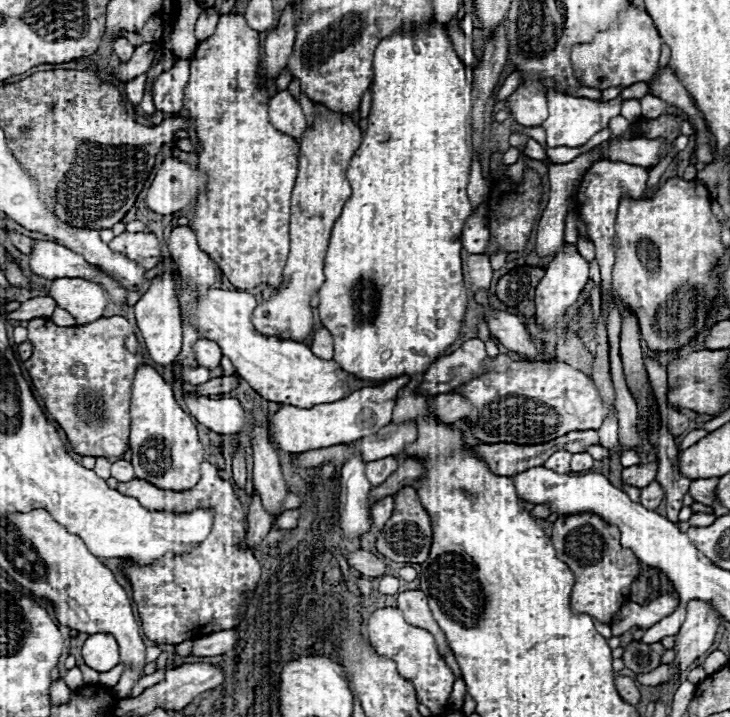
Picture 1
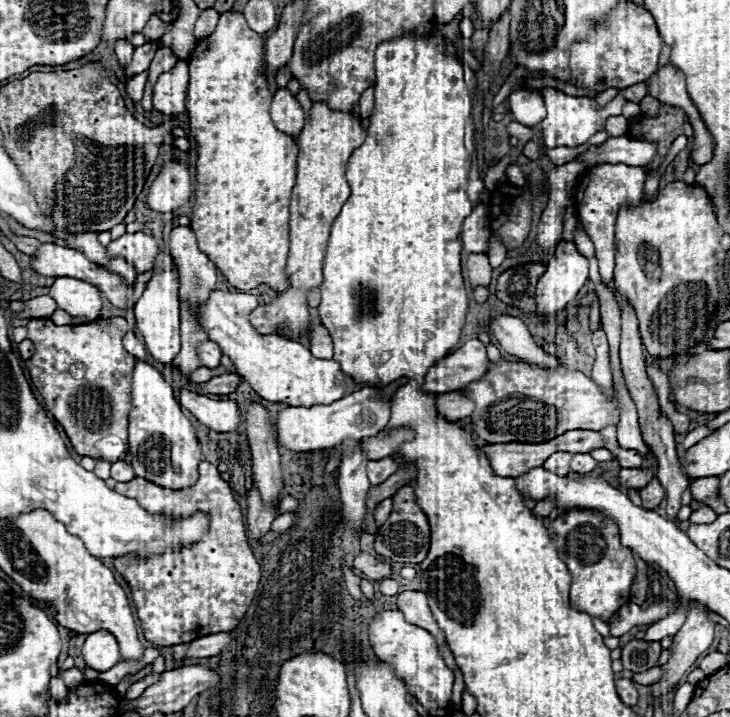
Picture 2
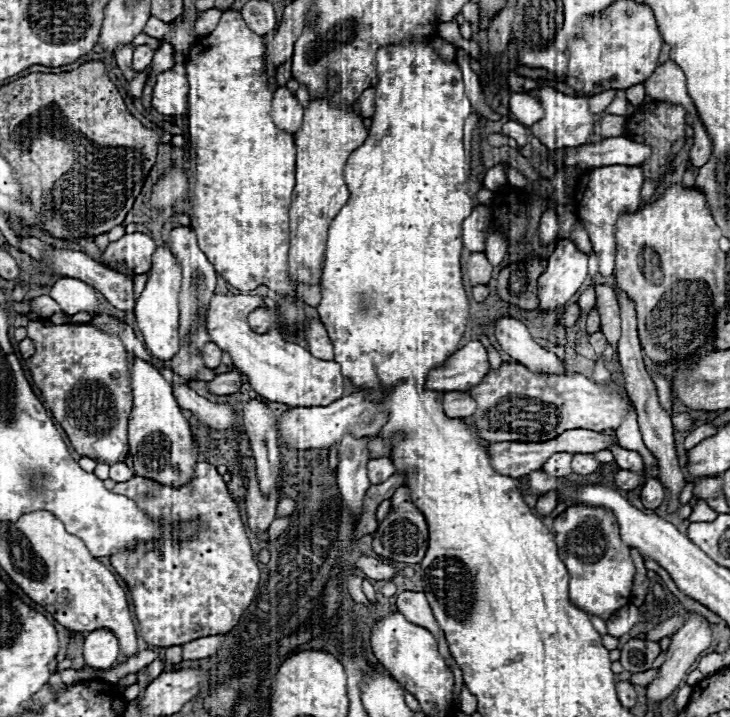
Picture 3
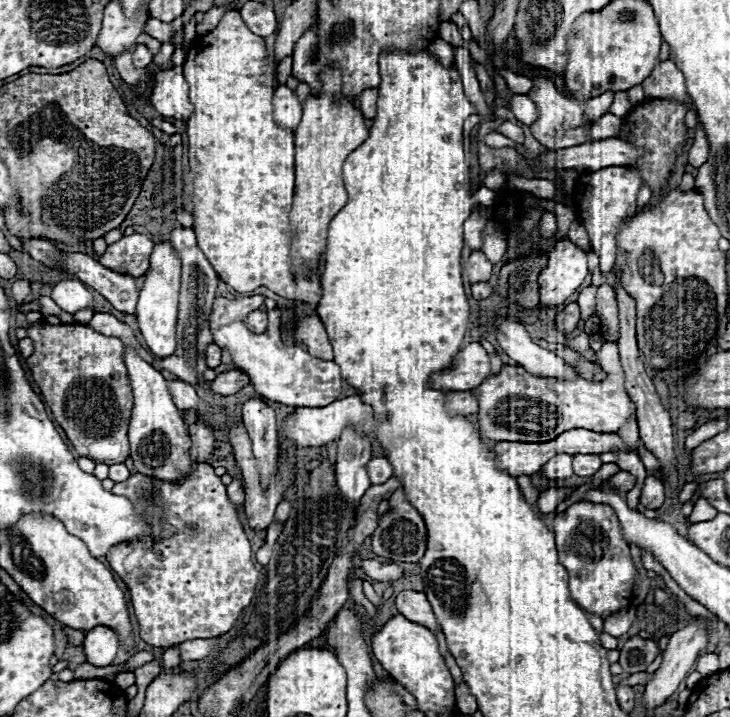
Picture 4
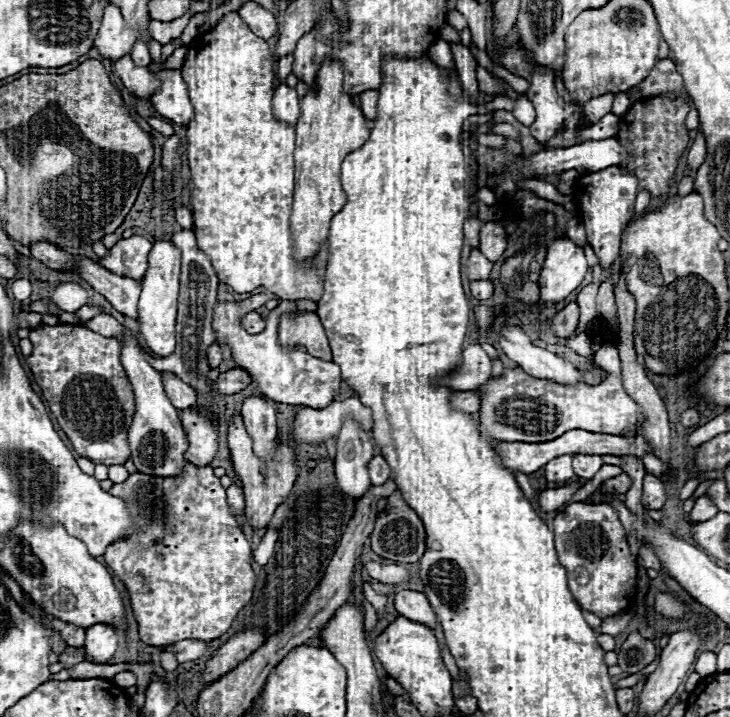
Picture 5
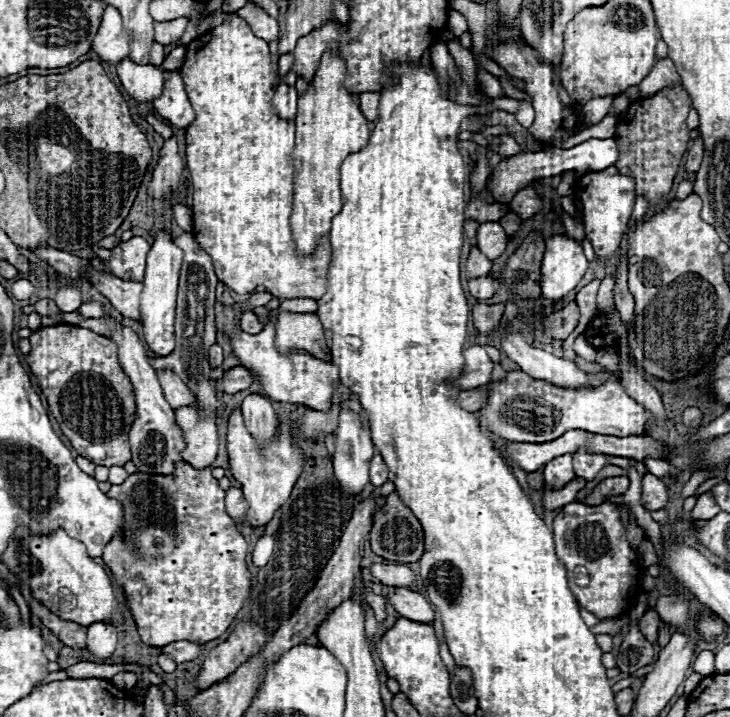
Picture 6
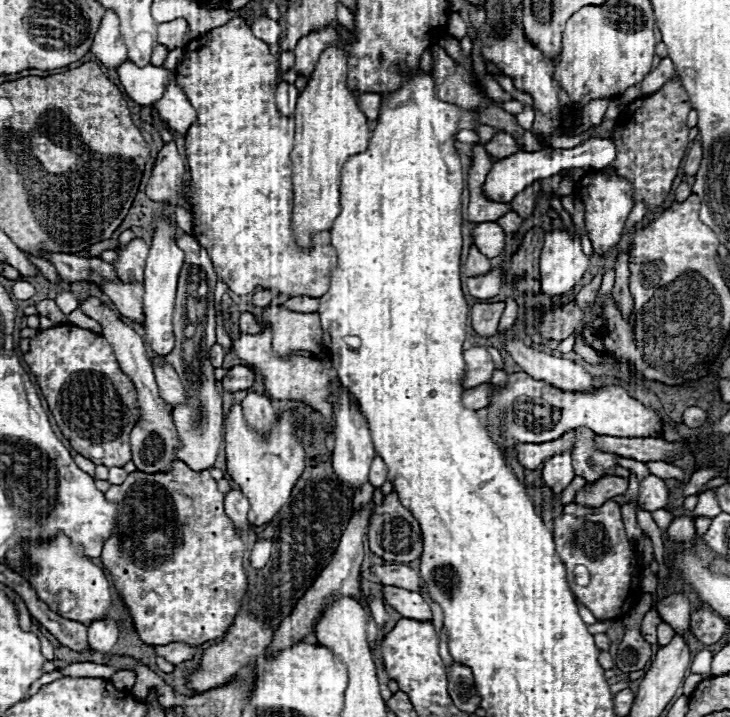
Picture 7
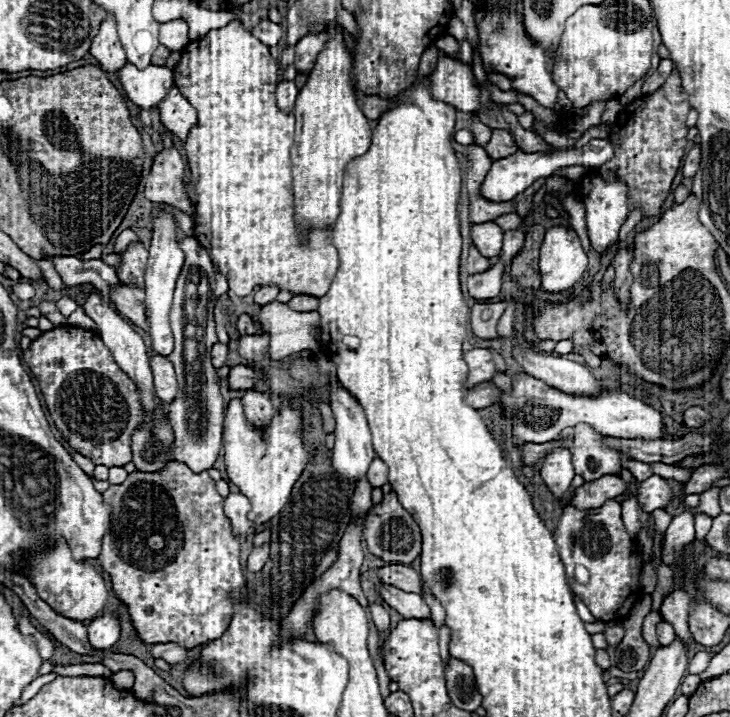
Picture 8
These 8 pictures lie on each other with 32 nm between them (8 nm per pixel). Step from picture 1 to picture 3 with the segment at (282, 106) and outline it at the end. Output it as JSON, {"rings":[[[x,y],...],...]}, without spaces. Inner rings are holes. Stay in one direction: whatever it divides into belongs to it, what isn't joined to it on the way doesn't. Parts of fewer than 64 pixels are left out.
{"rings":[[[286,86],[278,88],[272,100],[274,124],[288,134],[296,134],[302,126],[302,116],[304,116],[304,108],[298,104],[296,96]]]}

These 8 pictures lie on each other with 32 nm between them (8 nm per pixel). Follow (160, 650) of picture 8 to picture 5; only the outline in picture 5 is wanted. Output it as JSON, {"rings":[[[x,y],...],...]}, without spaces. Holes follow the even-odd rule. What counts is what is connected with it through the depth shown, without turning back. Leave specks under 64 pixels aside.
{"rings":[[[184,640],[184,642],[176,642],[172,646],[166,646],[166,650],[176,652],[178,662],[188,662],[188,660],[198,660],[198,658],[206,656],[206,652],[210,652],[210,642]]]}

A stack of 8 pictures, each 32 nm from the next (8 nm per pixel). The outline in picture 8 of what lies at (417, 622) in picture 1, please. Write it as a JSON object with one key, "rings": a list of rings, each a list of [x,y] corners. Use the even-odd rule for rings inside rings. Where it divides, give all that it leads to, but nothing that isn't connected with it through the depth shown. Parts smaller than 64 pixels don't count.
{"rings":[[[380,584],[378,592],[380,592],[382,600],[386,604],[390,604],[396,612],[400,612],[404,618],[418,618],[418,620],[430,618],[430,608],[424,602],[422,594],[404,592],[404,590],[388,586],[388,584]]]}

